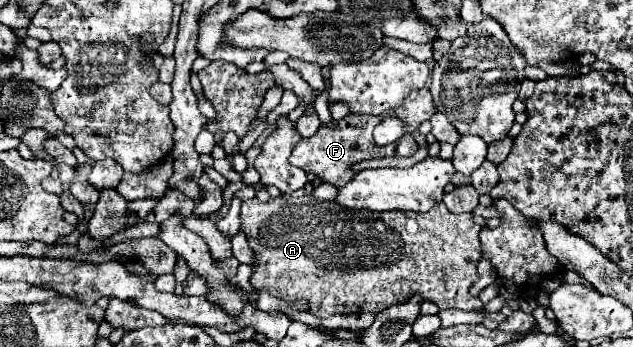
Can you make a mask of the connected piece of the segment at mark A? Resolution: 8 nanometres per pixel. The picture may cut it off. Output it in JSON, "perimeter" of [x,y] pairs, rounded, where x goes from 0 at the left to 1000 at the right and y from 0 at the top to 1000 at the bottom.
{"perimeter":[[[466,562],[460,573],[425,573],[422,585],[412,585],[406,568],[390,573],[381,591],[381,666],[390,677],[390,695],[397,718],[403,723],[403,758],[400,758],[400,798],[403,798],[403,827],[409,839],[425,839],[431,856],[450,862],[450,867],[482,867],[488,879],[488,896],[504,914],[523,914],[532,902],[599,902],[611,890],[615,879],[637,873],[646,862],[652,844],[671,850],[675,867],[694,879],[697,890],[731,890],[731,896],[760,896],[763,873],[760,862],[747,856],[741,844],[744,821],[757,804],[754,793],[754,758],[760,746],[760,695],[757,695],[757,666],[760,648],[747,637],[747,614],[728,614],[719,620],[712,614],[700,585],[690,585],[681,608],[675,614],[652,614],[652,608],[605,608],[605,614],[589,614],[589,608],[551,608],[548,597],[532,597],[526,579],[504,579],[494,562]]]}

